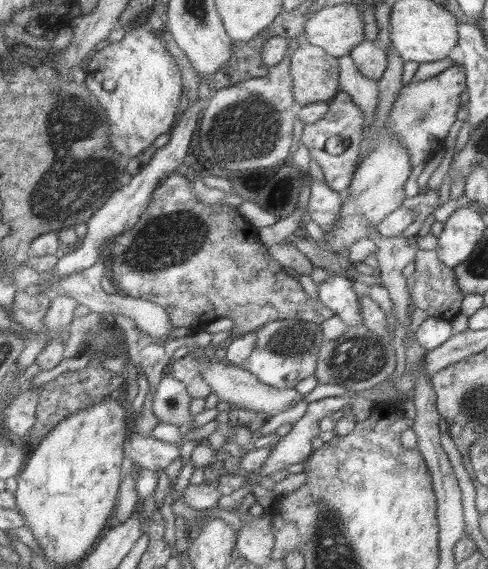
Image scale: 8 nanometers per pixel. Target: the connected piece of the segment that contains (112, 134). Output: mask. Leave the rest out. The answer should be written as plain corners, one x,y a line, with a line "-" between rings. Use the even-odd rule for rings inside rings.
139,17
133,29
126,32
119,41
108,41
108,44
96,51
85,66
85,81
88,91
95,98
99,106
104,110
108,118
108,143
117,155
127,157
138,156
143,152
151,152
151,144
159,134
169,133
177,120
177,106
181,97
182,80
180,70
174,58
164,47
159,36
153,29
143,26
144,18
-
111,78
116,82
113,91
105,91
101,87
103,80

